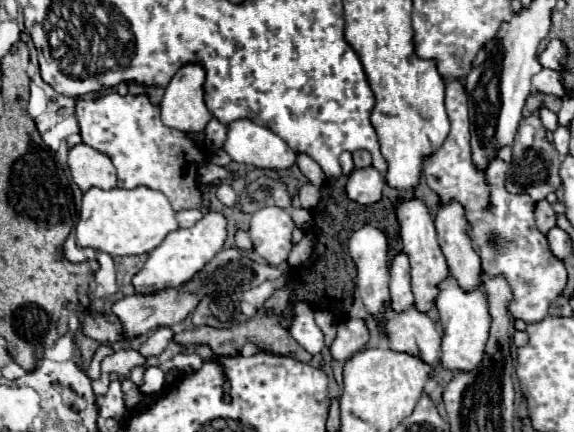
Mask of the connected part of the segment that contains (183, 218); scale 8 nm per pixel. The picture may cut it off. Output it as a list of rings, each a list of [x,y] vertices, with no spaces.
[[[188,208],[188,210],[180,210],[180,212],[176,212],[176,220],[178,220],[178,224],[190,224],[190,226],[194,226],[200,218],[202,218],[202,212],[196,210],[196,208]]]

